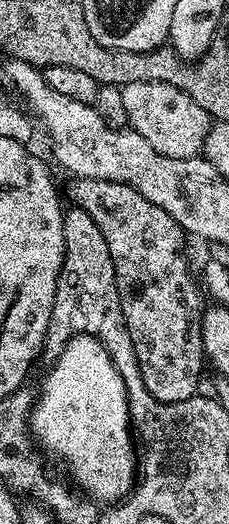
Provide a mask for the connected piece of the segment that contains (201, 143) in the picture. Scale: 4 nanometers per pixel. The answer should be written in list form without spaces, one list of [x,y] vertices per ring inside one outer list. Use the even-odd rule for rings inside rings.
[[[145,81],[128,83],[121,86],[121,91],[129,128],[144,135],[160,155],[168,155],[168,159],[188,159],[203,152],[212,118],[200,103],[196,103],[196,99],[180,91],[180,87],[172,87],[172,83]]]

